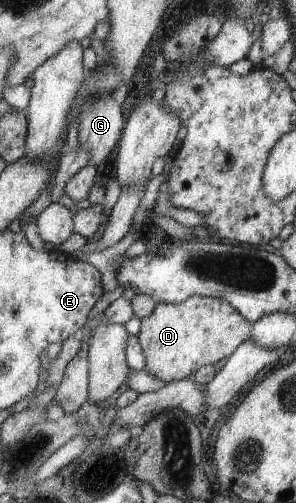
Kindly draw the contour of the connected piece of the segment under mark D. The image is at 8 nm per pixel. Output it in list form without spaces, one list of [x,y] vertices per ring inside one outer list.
[[[193,295],[183,303],[168,304],[156,303],[149,317],[143,318],[137,335],[139,345],[143,348],[145,356],[145,371],[157,377],[159,381],[168,384],[189,379],[201,367],[215,365],[221,359],[228,358],[243,342],[251,337],[251,322],[233,307],[232,303],[222,299],[211,299]]]

